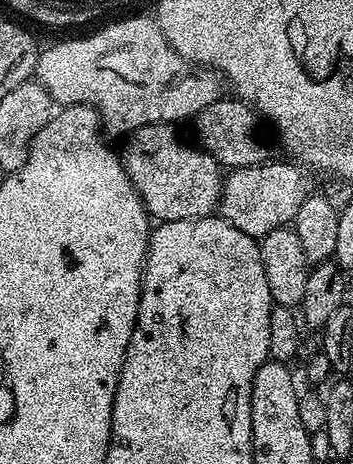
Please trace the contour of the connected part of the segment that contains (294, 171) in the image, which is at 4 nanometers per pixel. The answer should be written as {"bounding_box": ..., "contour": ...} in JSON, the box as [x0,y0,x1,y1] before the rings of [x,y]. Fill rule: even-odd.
{"bounding_box":[221,159,314,239],"contour":[[[269,159],[260,165],[232,170],[221,183],[221,220],[231,223],[231,227],[254,239],[265,237],[276,229],[292,226],[295,215],[299,215],[299,207],[303,207],[307,198],[314,196],[314,174],[292,159],[284,160]]]}

